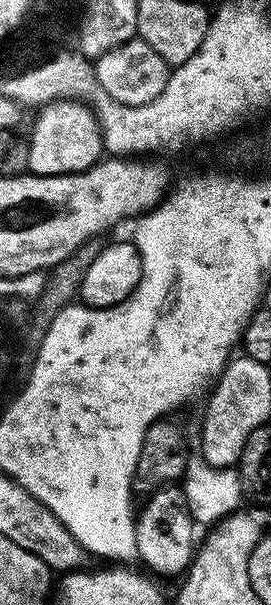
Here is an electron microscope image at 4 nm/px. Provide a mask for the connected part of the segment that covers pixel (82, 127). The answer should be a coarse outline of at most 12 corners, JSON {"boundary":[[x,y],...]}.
{"boundary":[[80,100],[40,110],[30,174],[83,173],[102,160],[101,128]]}

